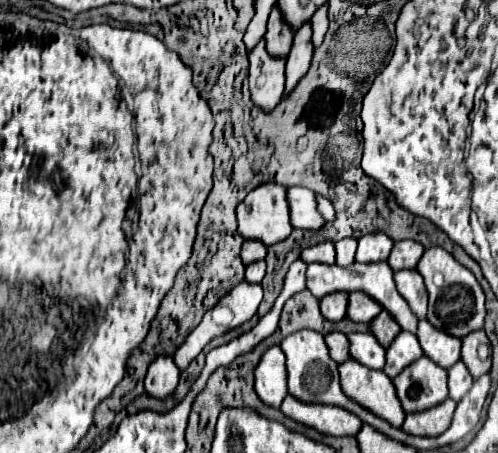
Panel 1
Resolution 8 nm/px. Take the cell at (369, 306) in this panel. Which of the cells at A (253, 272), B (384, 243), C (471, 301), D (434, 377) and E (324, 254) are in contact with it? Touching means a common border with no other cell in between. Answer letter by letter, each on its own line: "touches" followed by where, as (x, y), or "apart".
A: apart
B: apart
C: apart
D: apart
E: apart

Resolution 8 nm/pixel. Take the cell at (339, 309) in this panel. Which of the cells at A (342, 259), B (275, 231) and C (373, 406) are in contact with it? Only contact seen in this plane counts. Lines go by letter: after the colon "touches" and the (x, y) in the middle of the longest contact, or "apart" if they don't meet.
A: apart
B: apart
C: apart

